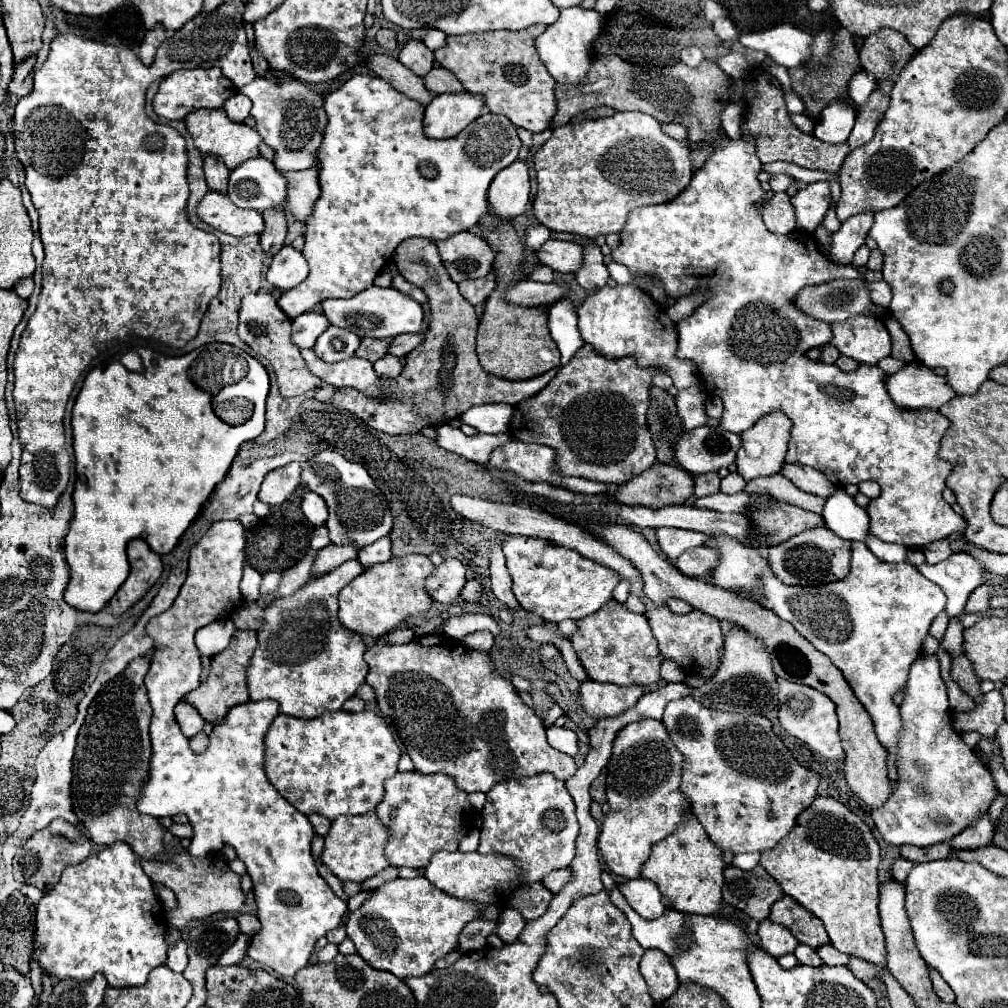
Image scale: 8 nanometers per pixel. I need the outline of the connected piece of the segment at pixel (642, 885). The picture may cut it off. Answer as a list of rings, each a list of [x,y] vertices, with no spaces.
[[[637,878],[637,880],[627,880],[625,884],[619,886],[621,894],[627,898],[629,906],[647,920],[655,920],[665,912],[665,906],[661,902],[661,892],[659,888],[645,880],[645,878]]]

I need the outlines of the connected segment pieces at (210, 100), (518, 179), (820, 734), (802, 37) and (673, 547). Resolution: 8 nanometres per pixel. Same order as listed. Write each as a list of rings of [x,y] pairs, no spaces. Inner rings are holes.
[[[219,68],[179,70],[161,82],[159,92],[153,98],[153,110],[159,118],[183,120],[187,114],[191,114],[197,108],[221,108],[223,102],[235,92],[237,92],[237,88],[231,84],[229,78],[223,76],[223,72]]]
[[[517,160],[493,178],[489,186],[489,204],[503,220],[515,220],[529,204],[529,172],[525,162]]]
[[[779,680],[779,722],[781,726],[795,738],[801,738],[805,744],[809,744],[815,752],[819,752],[823,758],[843,758],[843,748],[841,748],[841,740],[837,734],[837,714],[835,714],[835,706],[833,702],[817,692],[811,686],[805,686],[805,698],[801,698],[801,688],[793,688],[793,684]]]
[[[779,24],[763,32],[749,32],[739,38],[743,46],[763,52],[785,68],[801,66],[811,54],[811,36],[791,24]]]
[[[659,528],[657,530],[657,542],[671,560],[677,560],[689,548],[703,546],[707,540],[709,540],[709,536],[697,534],[693,530],[677,530],[677,528]]]

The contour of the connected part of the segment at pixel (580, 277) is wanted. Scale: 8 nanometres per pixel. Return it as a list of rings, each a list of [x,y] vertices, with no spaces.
[[[585,244],[583,248],[585,248],[585,262],[575,274],[577,282],[585,290],[599,290],[609,280],[609,272],[603,262],[603,254],[597,244]]]

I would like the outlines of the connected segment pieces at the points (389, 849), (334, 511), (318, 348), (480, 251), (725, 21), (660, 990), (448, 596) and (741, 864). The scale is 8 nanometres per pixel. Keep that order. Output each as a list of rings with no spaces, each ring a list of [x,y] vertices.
[[[397,772],[385,782],[385,796],[375,808],[377,818],[389,830],[385,856],[391,866],[425,868],[439,850],[455,852],[459,840],[473,828],[473,806],[467,794],[455,786],[455,780],[445,774]]]
[[[321,450],[303,468],[301,486],[307,486],[311,492],[317,492],[325,500],[329,508],[327,528],[333,544],[355,546],[361,550],[363,546],[369,546],[391,532],[389,504],[361,464],[349,462],[337,452]]]
[[[329,326],[315,342],[313,350],[323,362],[341,362],[355,356],[355,350],[361,346],[361,338],[345,328]]]
[[[459,232],[447,240],[435,240],[443,266],[453,282],[467,278],[483,278],[491,272],[495,262],[493,248],[473,232]]]
[[[717,18],[717,20],[713,20],[713,30],[715,30],[715,34],[725,42],[725,40],[729,40],[729,42],[735,42],[737,38],[739,38],[739,34],[737,34],[737,30],[735,30],[735,26],[733,26],[733,22],[729,20],[729,18]]]
[[[647,950],[641,958],[641,974],[649,986],[649,994],[655,1002],[667,1000],[679,986],[677,974],[669,956],[661,950]]]
[[[445,558],[425,580],[425,590],[437,602],[451,604],[465,586],[465,566],[457,558]]]
[[[745,852],[745,854],[735,854],[731,860],[731,866],[737,866],[741,870],[753,870],[759,864],[759,854]]]

